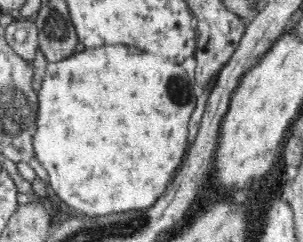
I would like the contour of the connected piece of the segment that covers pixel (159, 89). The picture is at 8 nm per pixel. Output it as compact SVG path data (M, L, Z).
M104 45L104 47L94 47L94 49L86 48L82 52L72 53L70 57L66 57L62 61L48 62L46 76L41 83L41 89L37 93L37 128L32 143L38 161L47 171L49 184L54 189L54 193L68 207L72 207L74 211L92 217L102 217L102 215L152 207L152 203L156 203L156 199L160 199L160 195L164 195L168 183L172 181L172 175L182 165L182 159L184 159L188 150L188 123L190 123L190 117L196 109L196 95L192 88L193 83L181 65L171 63L156 53L142 51L132 45Z

